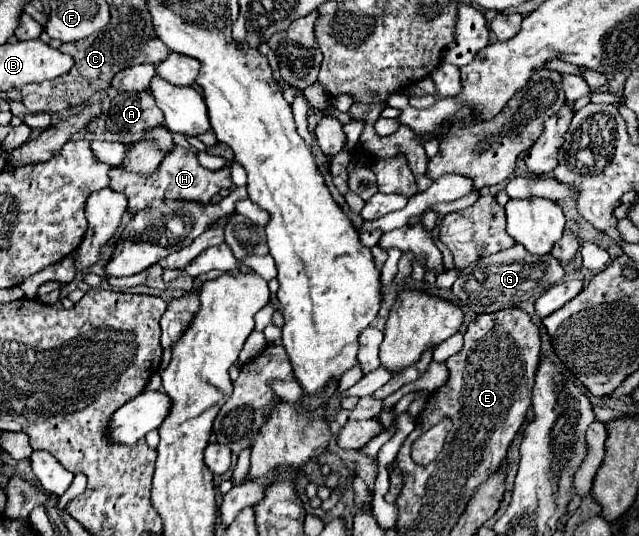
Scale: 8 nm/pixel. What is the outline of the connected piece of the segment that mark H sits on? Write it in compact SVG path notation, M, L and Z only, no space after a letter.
M176 144L170 152L166 152L164 160L158 164L154 174L148 174L148 176L134 174L122 166L116 166L116 168L110 168L108 176L110 176L110 188L114 192L122 192L128 198L128 212L130 216L134 216L136 212L148 208L154 200L188 200L188 202L208 204L214 194L228 190L232 186L230 166L232 166L232 160L226 160L224 168L208 170L198 162L194 152Z

